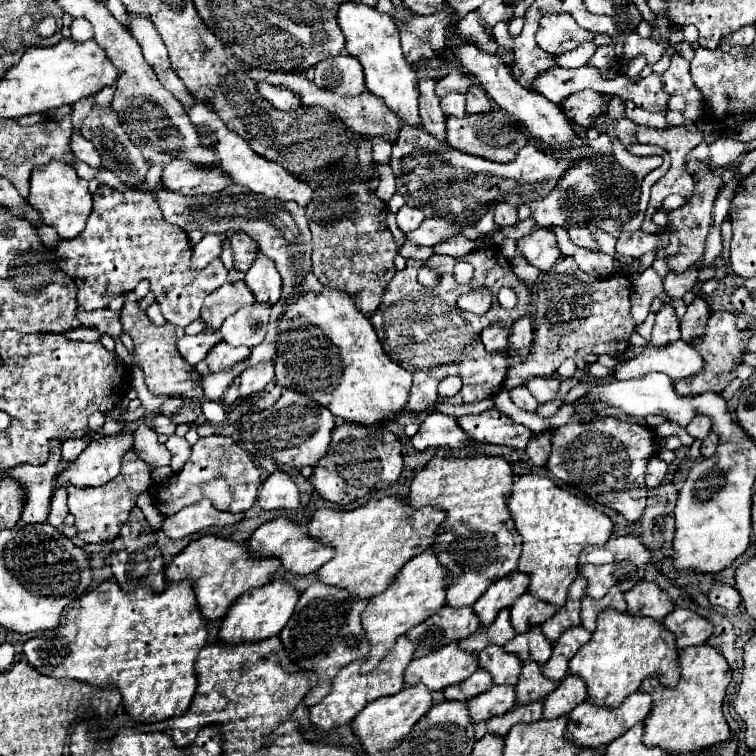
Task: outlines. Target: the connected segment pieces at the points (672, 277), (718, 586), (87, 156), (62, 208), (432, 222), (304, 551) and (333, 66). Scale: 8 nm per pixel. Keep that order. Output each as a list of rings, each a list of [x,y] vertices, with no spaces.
[[[691,266],[689,270],[685,270],[685,272],[681,272],[681,274],[669,272],[669,274],[663,278],[665,292],[667,292],[671,298],[683,298],[685,292],[693,290],[693,284],[697,282],[697,276],[699,276],[699,266]]]
[[[713,582],[707,596],[709,596],[709,602],[713,606],[723,606],[727,610],[735,610],[739,606],[739,602],[741,602],[739,592],[733,586],[727,586],[723,582]]]
[[[75,132],[73,136],[75,136],[75,138],[71,140],[71,146],[73,146],[71,150],[75,150],[77,160],[87,162],[87,164],[93,166],[95,170],[103,170],[103,164],[101,164],[101,160],[99,160],[99,154],[97,154],[95,146],[91,146],[91,142],[81,136],[81,132]]]
[[[55,160],[31,172],[31,192],[27,202],[31,202],[31,206],[41,212],[43,222],[53,226],[61,238],[75,238],[85,228],[85,220],[93,208],[93,198],[87,190],[87,182],[77,176],[73,166]]]
[[[427,218],[423,222],[423,226],[419,226],[419,230],[413,230],[411,234],[405,234],[407,242],[415,242],[415,244],[423,244],[423,246],[433,246],[437,242],[447,240],[449,236],[459,234],[459,224],[451,222],[451,220],[443,220],[443,218]]]
[[[279,516],[279,518],[273,518],[273,520],[261,524],[253,532],[253,536],[249,538],[249,548],[255,556],[275,556],[275,558],[279,558],[287,570],[291,570],[299,576],[317,572],[335,554],[333,546],[327,546],[325,542],[311,538],[299,524],[291,522],[285,516]]]
[[[339,54],[335,58],[319,62],[315,66],[315,84],[341,96],[357,96],[365,92],[365,80],[359,60],[351,58],[349,54]]]

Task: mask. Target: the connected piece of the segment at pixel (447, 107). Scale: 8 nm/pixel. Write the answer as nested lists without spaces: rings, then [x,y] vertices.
[[[447,94],[445,98],[441,98],[441,110],[447,116],[463,118],[465,116],[465,94]]]

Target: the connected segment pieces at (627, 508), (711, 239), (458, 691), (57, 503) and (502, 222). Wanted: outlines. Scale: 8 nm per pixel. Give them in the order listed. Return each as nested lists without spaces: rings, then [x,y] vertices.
[[[613,416],[595,418],[593,422],[569,422],[553,434],[555,448],[551,450],[545,468],[565,484],[597,484],[599,504],[605,504],[623,514],[629,522],[635,522],[645,508],[645,464],[649,456],[655,454],[653,438],[655,434],[647,426],[621,422]]]
[[[711,228],[709,236],[707,236],[707,246],[705,246],[705,254],[701,260],[701,266],[707,266],[709,262],[713,262],[719,254],[721,254],[721,232],[717,228]]]
[[[479,668],[467,680],[463,680],[455,686],[447,686],[443,692],[445,692],[447,700],[469,700],[481,692],[487,692],[491,686],[493,686],[491,674],[487,674],[487,670],[483,670],[483,668]]]
[[[55,488],[53,496],[51,496],[51,510],[49,510],[47,522],[51,526],[59,528],[67,514],[69,514],[69,510],[67,510],[67,490],[65,488]]]
[[[497,202],[493,212],[495,212],[497,226],[513,226],[517,222],[517,208],[507,202]]]

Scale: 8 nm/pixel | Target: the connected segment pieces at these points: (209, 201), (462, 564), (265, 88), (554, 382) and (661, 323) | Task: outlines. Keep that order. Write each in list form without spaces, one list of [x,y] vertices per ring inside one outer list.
[[[231,184],[225,190],[217,192],[217,194],[205,194],[205,196],[181,196],[181,194],[173,194],[165,188],[155,190],[157,194],[157,202],[163,210],[163,218],[179,228],[183,228],[185,232],[189,230],[201,230],[205,232],[245,232],[249,234],[261,248],[263,254],[267,254],[283,281],[281,298],[272,309],[265,336],[265,342],[273,341],[277,337],[278,319],[281,316],[283,305],[286,299],[293,294],[293,286],[303,282],[303,276],[307,274],[307,270],[311,268],[311,232],[307,226],[307,218],[305,218],[305,208],[295,204],[295,202],[285,202],[285,200],[275,200],[275,198],[265,198],[263,194],[255,194],[251,190],[243,190],[243,186],[239,184]]]
[[[433,456],[427,466],[413,478],[409,504],[411,506],[439,506],[447,510],[447,518],[439,526],[439,536],[433,544],[433,550],[439,554],[439,562],[449,570],[453,582],[447,588],[449,606],[471,606],[491,582],[511,574],[517,568],[521,554],[521,536],[515,530],[515,524],[507,510],[507,496],[511,494],[513,472],[511,466],[501,456],[471,456],[471,458],[439,458]]]
[[[259,82],[257,92],[263,96],[263,100],[267,100],[277,110],[295,110],[301,106],[295,92],[289,92],[289,90],[279,88],[279,86],[271,86],[267,82]]]
[[[539,376],[539,378],[531,378],[531,380],[527,380],[527,384],[525,384],[527,388],[529,388],[529,392],[539,400],[539,402],[549,402],[549,400],[553,400],[553,396],[555,396],[555,392],[557,392],[557,388],[559,388],[559,380],[557,378],[551,378],[551,376]]]
[[[665,302],[663,308],[655,314],[655,326],[653,326],[653,336],[651,336],[651,344],[653,346],[663,346],[669,344],[673,340],[677,340],[679,334],[679,318],[675,314],[675,308]]]

